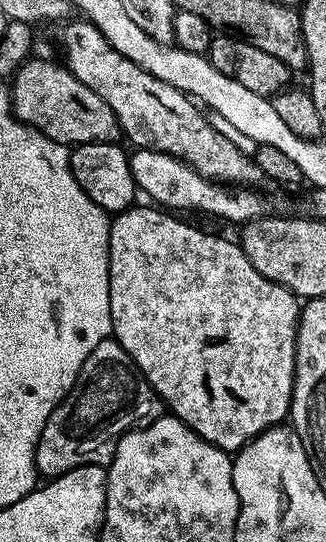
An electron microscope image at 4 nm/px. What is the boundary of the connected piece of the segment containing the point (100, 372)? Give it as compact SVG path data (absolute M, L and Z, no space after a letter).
M115 339L103 340L85 358L67 397L49 414L35 451L36 473L54 478L86 464L110 465L115 443L125 433L151 424L164 412L165 405L152 384L133 371L131 355Z

